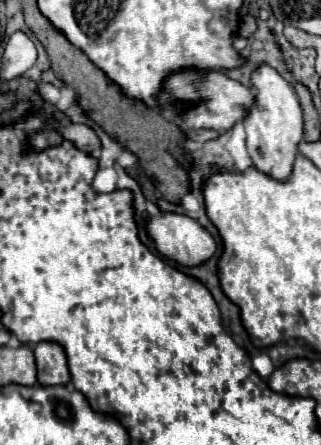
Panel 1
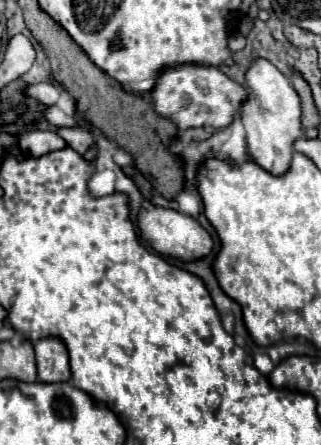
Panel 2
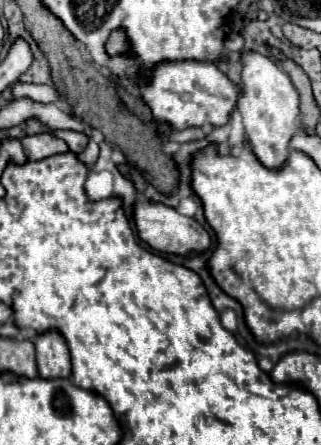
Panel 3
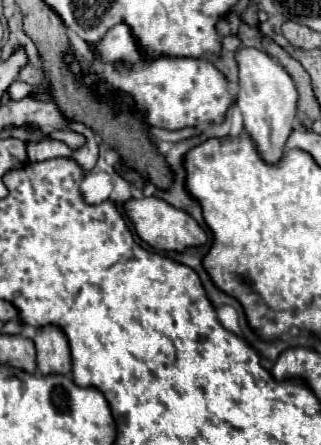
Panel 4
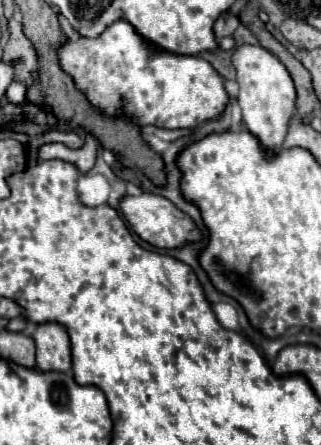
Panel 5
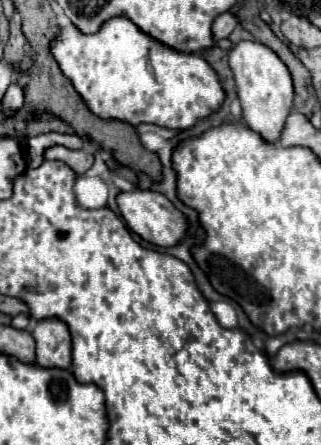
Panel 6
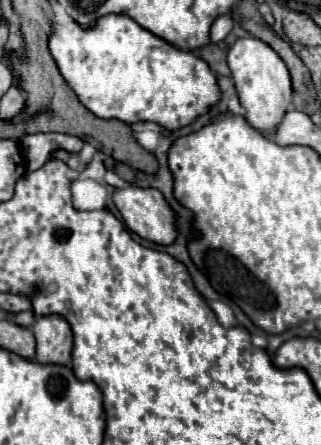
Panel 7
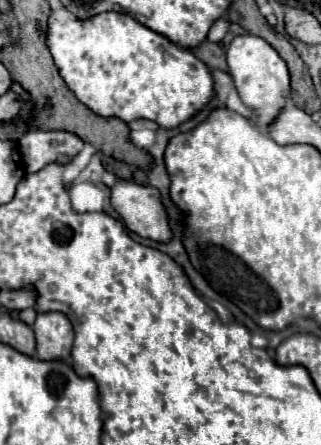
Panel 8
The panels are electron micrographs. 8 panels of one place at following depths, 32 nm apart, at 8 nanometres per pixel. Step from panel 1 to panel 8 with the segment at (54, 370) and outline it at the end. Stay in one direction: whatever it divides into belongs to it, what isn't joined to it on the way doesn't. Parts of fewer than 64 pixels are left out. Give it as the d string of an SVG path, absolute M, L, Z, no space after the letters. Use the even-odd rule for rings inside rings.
M60 312L38 314L32 328L36 334L38 360L70 360L74 330L64 314Z

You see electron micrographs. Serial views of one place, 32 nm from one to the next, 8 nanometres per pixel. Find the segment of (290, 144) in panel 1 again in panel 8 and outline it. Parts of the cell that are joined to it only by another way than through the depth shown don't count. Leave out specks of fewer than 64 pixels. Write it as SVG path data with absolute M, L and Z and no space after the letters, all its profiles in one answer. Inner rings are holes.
M246 34L236 36L232 44L226 48L228 54L228 68L230 76L234 78L234 84L238 88L238 94L244 102L244 106L250 110L250 120L264 128L284 104L288 104L288 88L290 88L290 76L284 60L278 56L278 52L262 38Z

